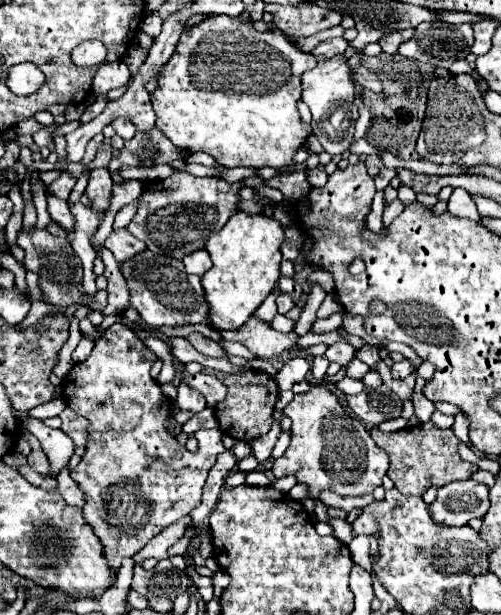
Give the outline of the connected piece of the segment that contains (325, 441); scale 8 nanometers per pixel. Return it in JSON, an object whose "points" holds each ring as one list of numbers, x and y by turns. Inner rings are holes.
{"points":[[313,386,307,394,297,394,283,414,293,420,293,432,289,448,271,468,275,478,293,474,299,482,309,486,315,498,321,490,331,490,339,496,365,496,383,484,383,476,389,468,387,452,371,440,361,420,353,420,345,412,335,392,325,386]]}

